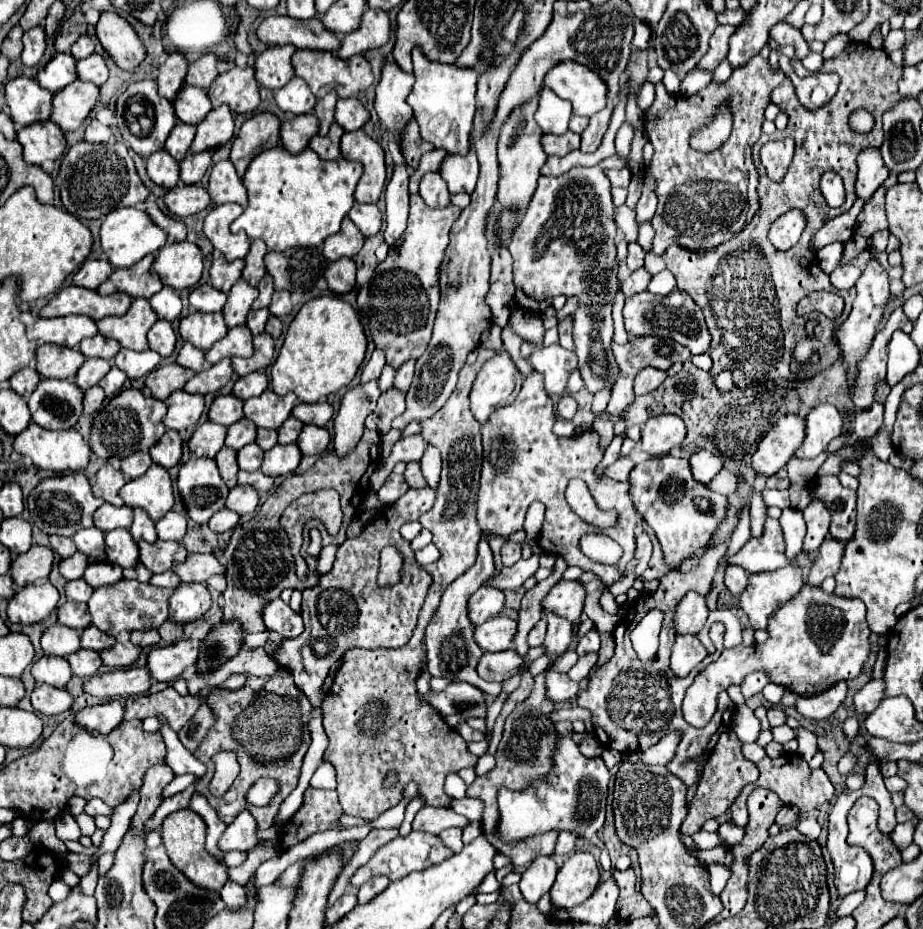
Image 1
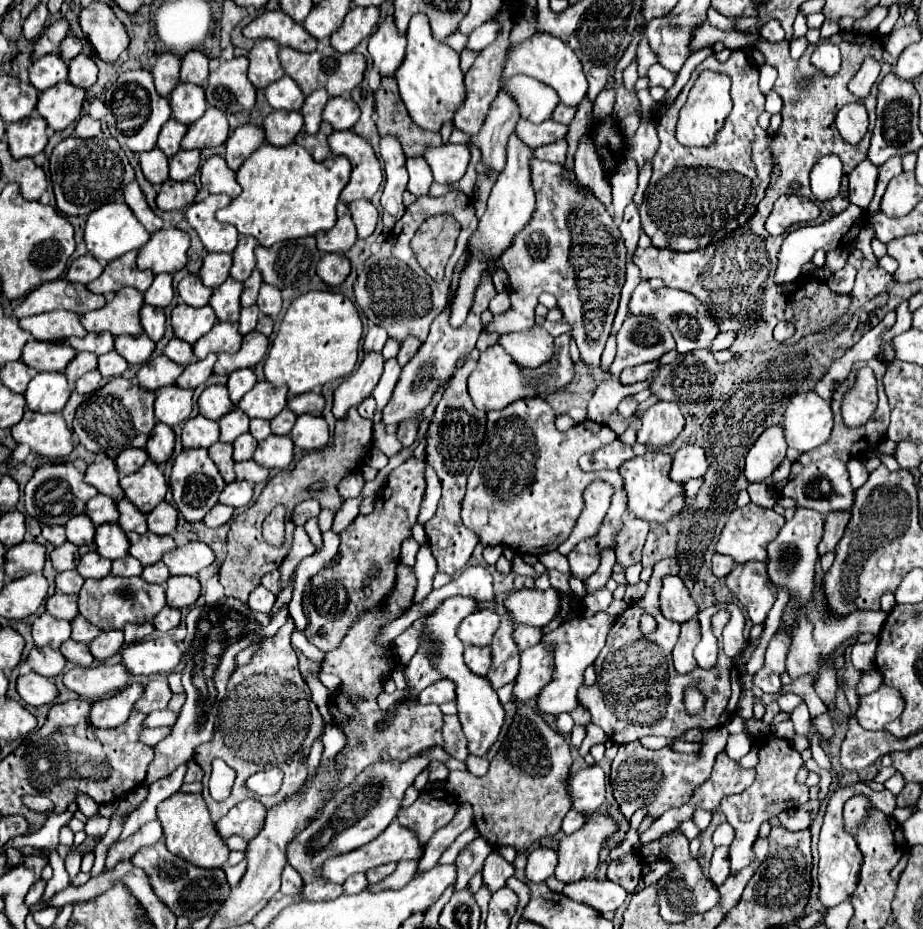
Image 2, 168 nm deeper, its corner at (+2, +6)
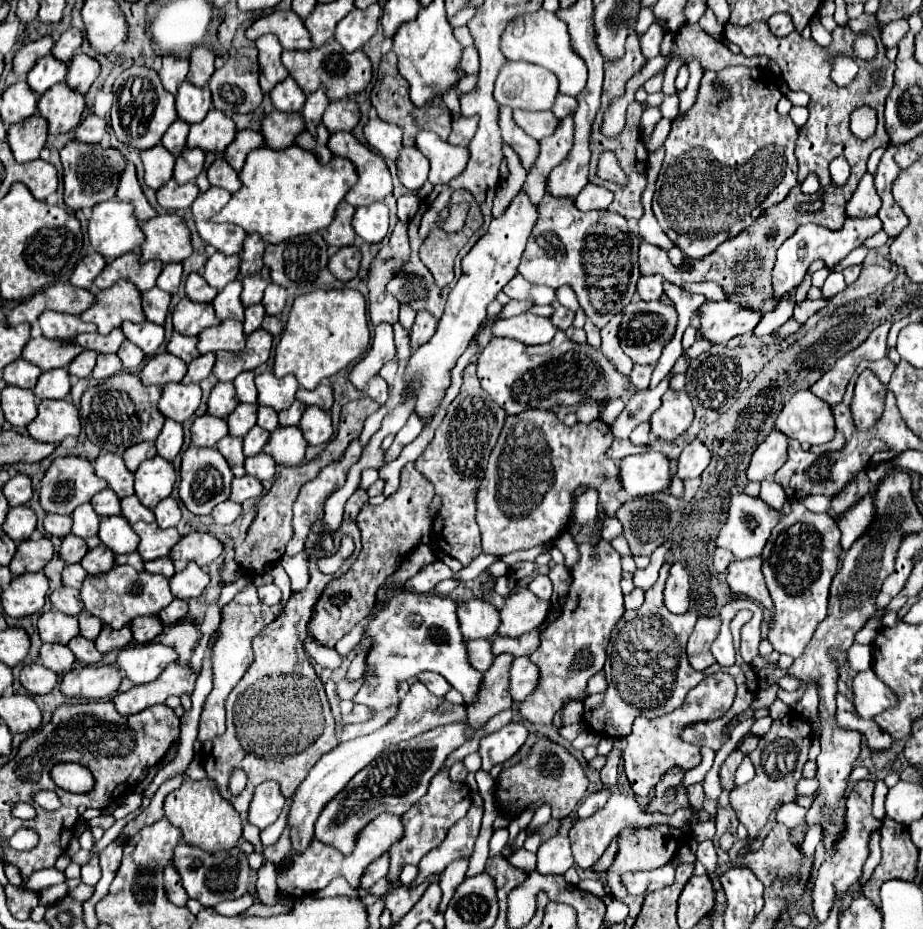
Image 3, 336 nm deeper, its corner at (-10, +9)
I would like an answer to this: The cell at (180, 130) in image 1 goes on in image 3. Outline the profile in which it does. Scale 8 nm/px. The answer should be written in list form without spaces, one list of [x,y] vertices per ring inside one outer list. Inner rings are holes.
[[[177,119],[177,121],[167,129],[167,133],[165,133],[165,137],[163,137],[161,145],[163,145],[169,153],[179,155],[179,153],[185,149],[185,145],[187,145],[189,127],[191,127],[189,123],[185,123],[185,121]]]

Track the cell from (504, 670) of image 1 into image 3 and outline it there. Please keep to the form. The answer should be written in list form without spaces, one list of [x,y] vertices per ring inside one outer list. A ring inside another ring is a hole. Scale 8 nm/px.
[[[477,639],[477,641],[465,641],[467,649],[469,649],[469,661],[471,665],[485,673],[491,665],[493,665],[493,651],[491,651],[491,641],[489,639]]]

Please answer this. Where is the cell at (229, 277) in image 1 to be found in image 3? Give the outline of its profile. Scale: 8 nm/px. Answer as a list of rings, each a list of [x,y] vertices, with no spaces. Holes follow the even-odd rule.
[[[215,253],[213,257],[207,259],[205,263],[205,281],[215,287],[215,289],[223,289],[227,283],[231,283],[233,279],[237,279],[239,275],[239,255],[223,255],[223,253]]]

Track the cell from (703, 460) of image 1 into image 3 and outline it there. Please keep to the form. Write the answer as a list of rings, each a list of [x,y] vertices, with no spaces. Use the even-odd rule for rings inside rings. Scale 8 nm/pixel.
[[[693,439],[679,455],[677,477],[681,477],[683,481],[701,477],[701,473],[709,467],[709,463],[711,463],[711,451],[699,439]]]

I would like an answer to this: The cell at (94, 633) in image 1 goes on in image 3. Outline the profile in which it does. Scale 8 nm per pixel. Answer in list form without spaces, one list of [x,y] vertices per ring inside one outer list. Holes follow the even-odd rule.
[[[81,611],[81,613],[79,613],[79,627],[81,627],[81,635],[83,635],[85,639],[91,639],[91,641],[93,641],[93,639],[101,633],[103,623],[101,623],[101,619],[93,617],[91,613]]]

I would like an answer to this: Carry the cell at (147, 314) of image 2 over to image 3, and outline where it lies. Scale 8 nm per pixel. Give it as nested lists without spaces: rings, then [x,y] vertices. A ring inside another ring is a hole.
[[[157,287],[143,293],[143,311],[151,323],[165,325],[165,319],[169,315],[169,303],[171,303],[171,295]]]

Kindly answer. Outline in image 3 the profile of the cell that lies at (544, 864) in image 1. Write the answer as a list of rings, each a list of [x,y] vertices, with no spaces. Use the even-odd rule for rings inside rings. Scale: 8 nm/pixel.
[[[555,835],[541,843],[537,851],[537,871],[543,875],[563,875],[569,867],[573,867],[569,837]]]

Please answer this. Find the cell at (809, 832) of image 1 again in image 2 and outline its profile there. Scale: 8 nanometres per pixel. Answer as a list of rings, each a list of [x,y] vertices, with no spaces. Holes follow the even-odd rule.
[[[805,808],[785,810],[777,818],[779,818],[781,826],[785,826],[787,830],[807,830],[811,826],[811,814]]]

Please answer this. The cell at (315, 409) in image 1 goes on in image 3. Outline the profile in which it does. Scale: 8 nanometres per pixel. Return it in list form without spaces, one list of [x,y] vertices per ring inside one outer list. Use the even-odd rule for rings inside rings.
[[[319,385],[319,387],[313,389],[313,391],[307,391],[307,389],[299,387],[299,391],[297,391],[297,399],[299,399],[301,403],[305,403],[307,407],[317,405],[319,409],[329,411],[331,405],[333,405],[333,391],[331,391],[329,385]]]

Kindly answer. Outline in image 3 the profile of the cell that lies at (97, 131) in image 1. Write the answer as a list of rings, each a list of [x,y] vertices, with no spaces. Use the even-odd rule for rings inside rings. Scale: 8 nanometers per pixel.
[[[87,115],[75,129],[75,137],[83,143],[99,143],[107,133],[107,121],[97,115]]]

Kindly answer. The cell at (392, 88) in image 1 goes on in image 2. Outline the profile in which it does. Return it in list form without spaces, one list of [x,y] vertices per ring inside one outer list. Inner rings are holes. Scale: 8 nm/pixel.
[[[391,14],[369,38],[369,54],[373,56],[373,64],[379,68],[381,76],[395,76],[405,58],[405,34],[397,30]]]

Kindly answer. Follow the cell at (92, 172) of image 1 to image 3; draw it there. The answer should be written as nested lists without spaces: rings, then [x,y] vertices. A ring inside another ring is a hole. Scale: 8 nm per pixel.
[[[73,139],[61,149],[61,163],[65,183],[65,205],[77,211],[77,209],[91,209],[97,203],[115,199],[127,159],[115,147],[107,147],[101,143],[81,143]]]

